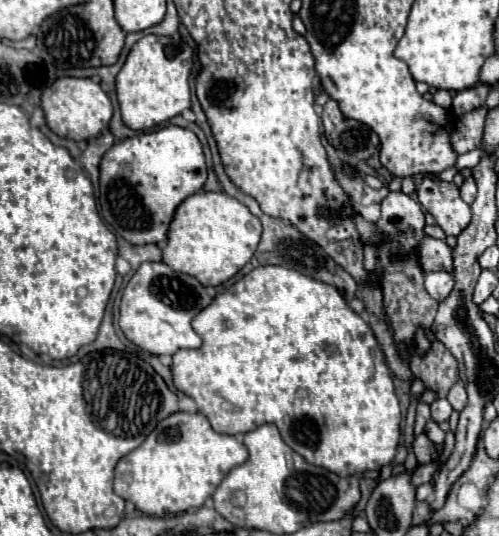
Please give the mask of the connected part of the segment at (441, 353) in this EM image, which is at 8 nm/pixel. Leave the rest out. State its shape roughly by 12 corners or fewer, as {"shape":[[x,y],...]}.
{"shape":[[440,341],[410,371],[426,389],[446,397],[460,379],[456,359]]}

